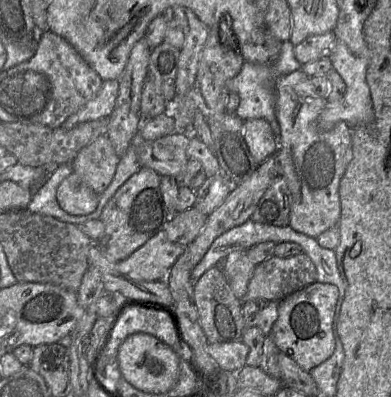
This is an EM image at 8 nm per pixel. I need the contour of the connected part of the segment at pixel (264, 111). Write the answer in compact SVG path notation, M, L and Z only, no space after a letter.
M290 41L282 42L281 50L274 61L268 64L245 62L239 74L227 82L229 93L234 92L240 97L240 105L235 115L244 122L250 119L263 118L272 127L278 139L279 125L275 115L275 83L279 76L302 69L302 66L295 57L294 45Z

